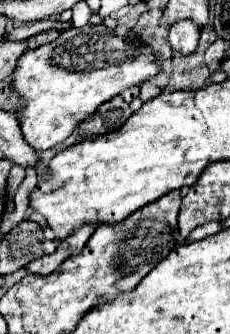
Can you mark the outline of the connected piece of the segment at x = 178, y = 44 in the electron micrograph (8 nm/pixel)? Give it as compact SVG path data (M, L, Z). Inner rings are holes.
M180 20L170 28L168 42L174 52L188 56L196 50L198 38L200 38L200 26L192 24L192 20Z

